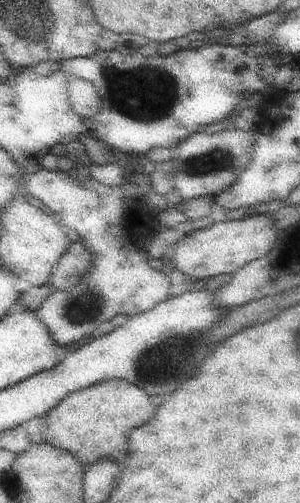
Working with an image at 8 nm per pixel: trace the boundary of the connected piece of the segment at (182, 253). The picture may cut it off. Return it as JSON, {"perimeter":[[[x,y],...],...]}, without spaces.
{"perimeter":[[[253,214],[242,220],[214,222],[212,226],[187,233],[178,243],[173,256],[174,268],[193,282],[213,278],[217,274],[236,273],[241,267],[267,254],[275,244],[278,230],[273,228],[273,216]]]}

